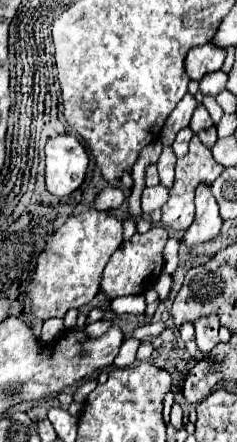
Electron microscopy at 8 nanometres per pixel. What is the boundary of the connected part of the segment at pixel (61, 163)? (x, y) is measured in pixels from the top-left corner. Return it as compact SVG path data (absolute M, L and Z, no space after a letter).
M71 136L49 138L45 146L47 162L47 190L55 196L69 196L85 178L89 156L81 142Z

